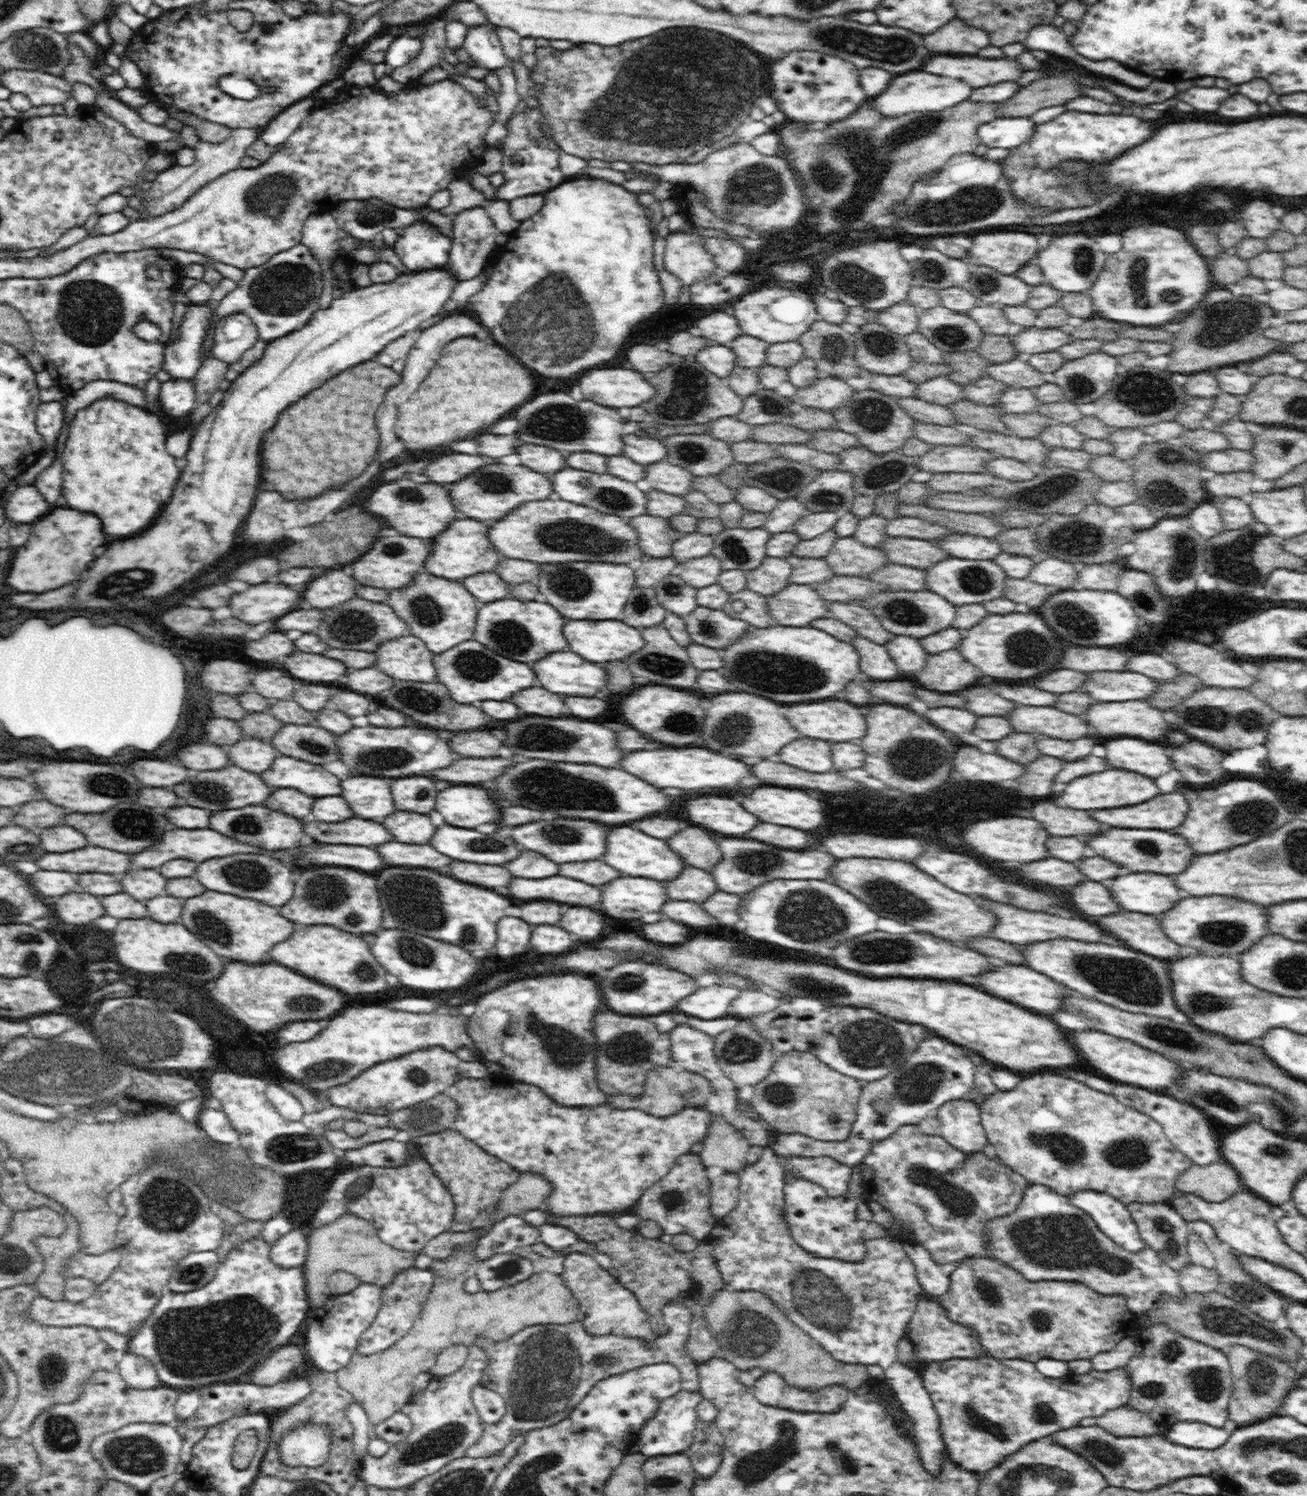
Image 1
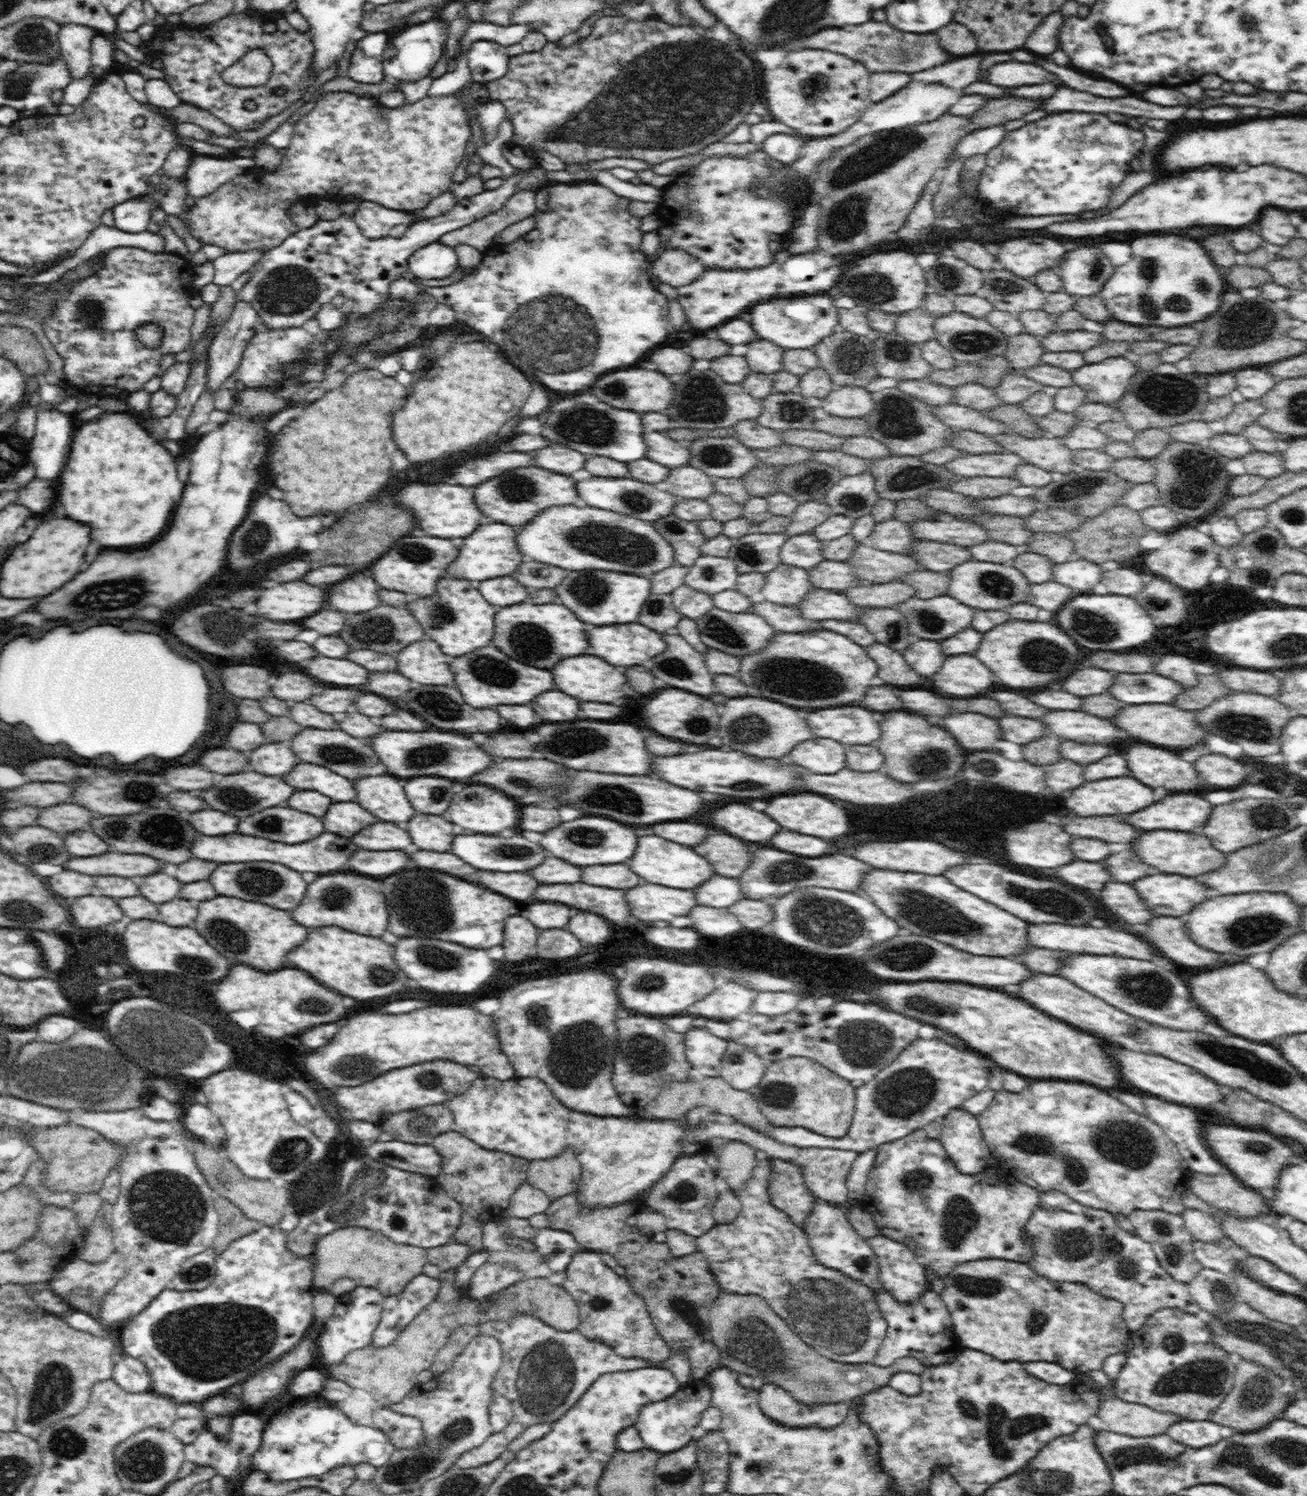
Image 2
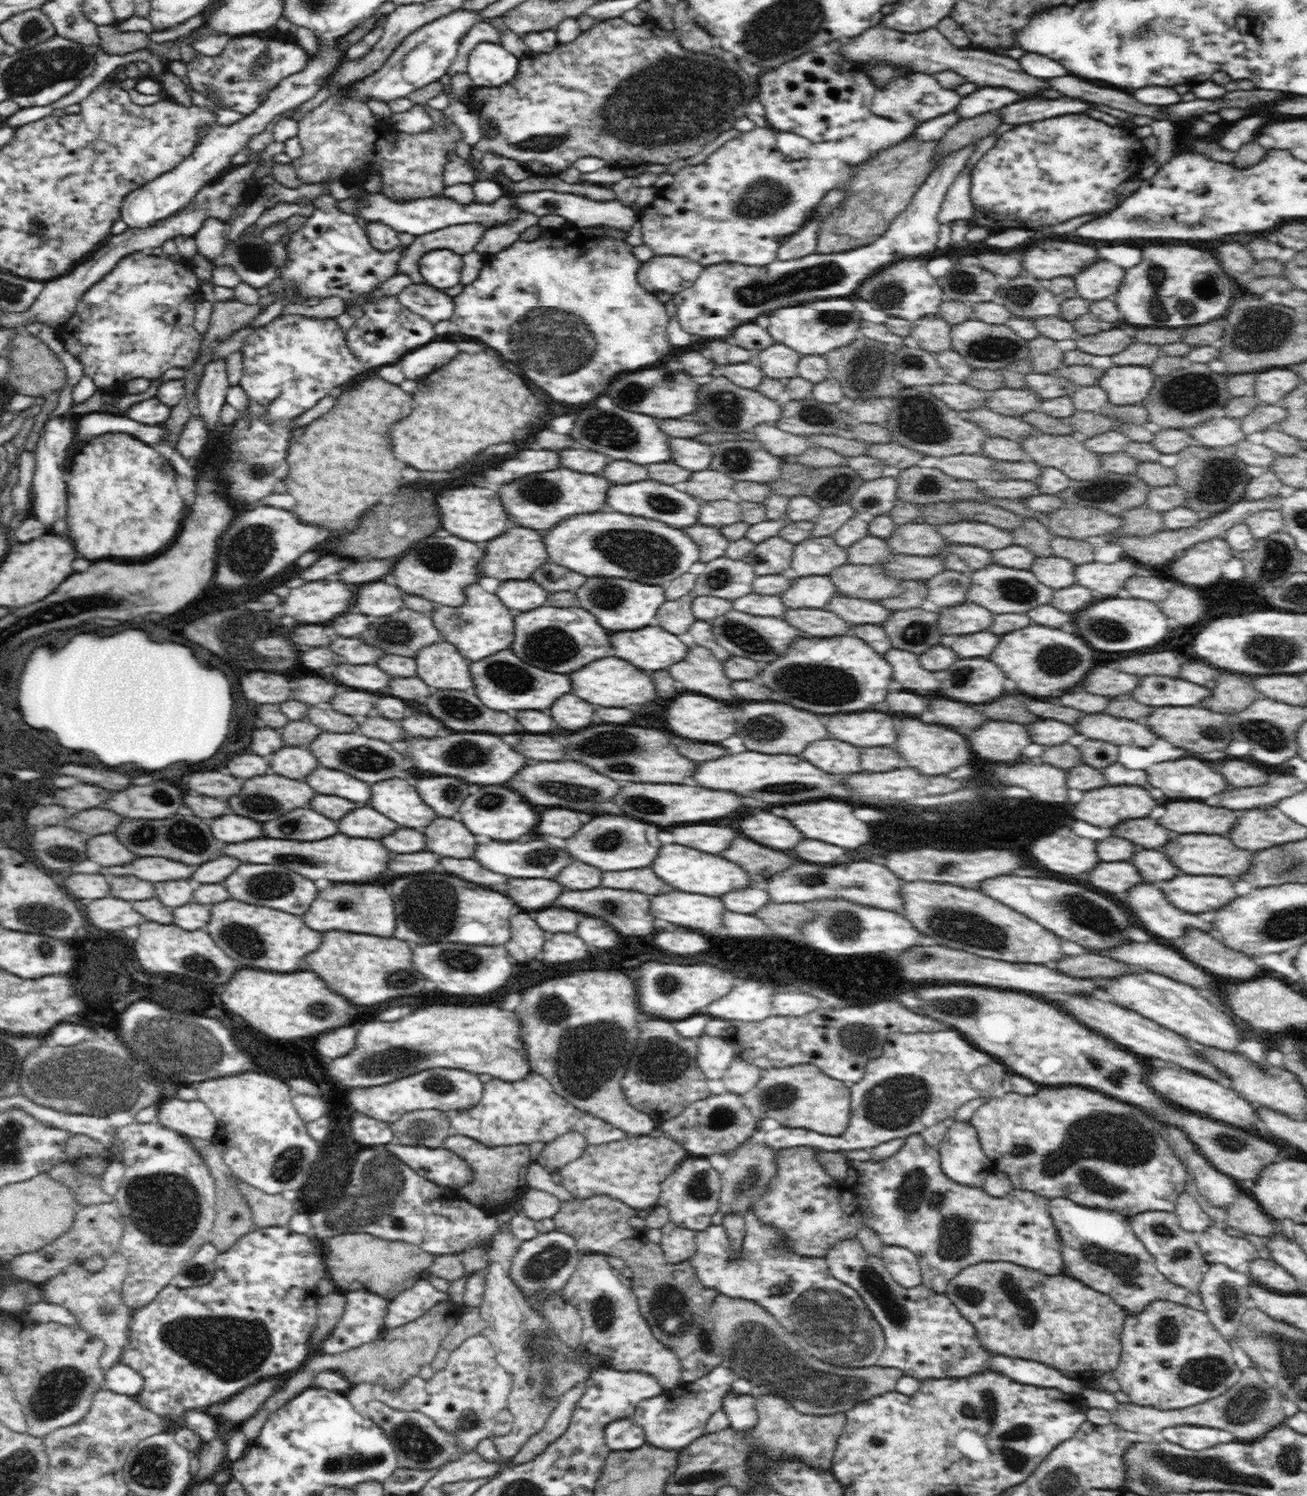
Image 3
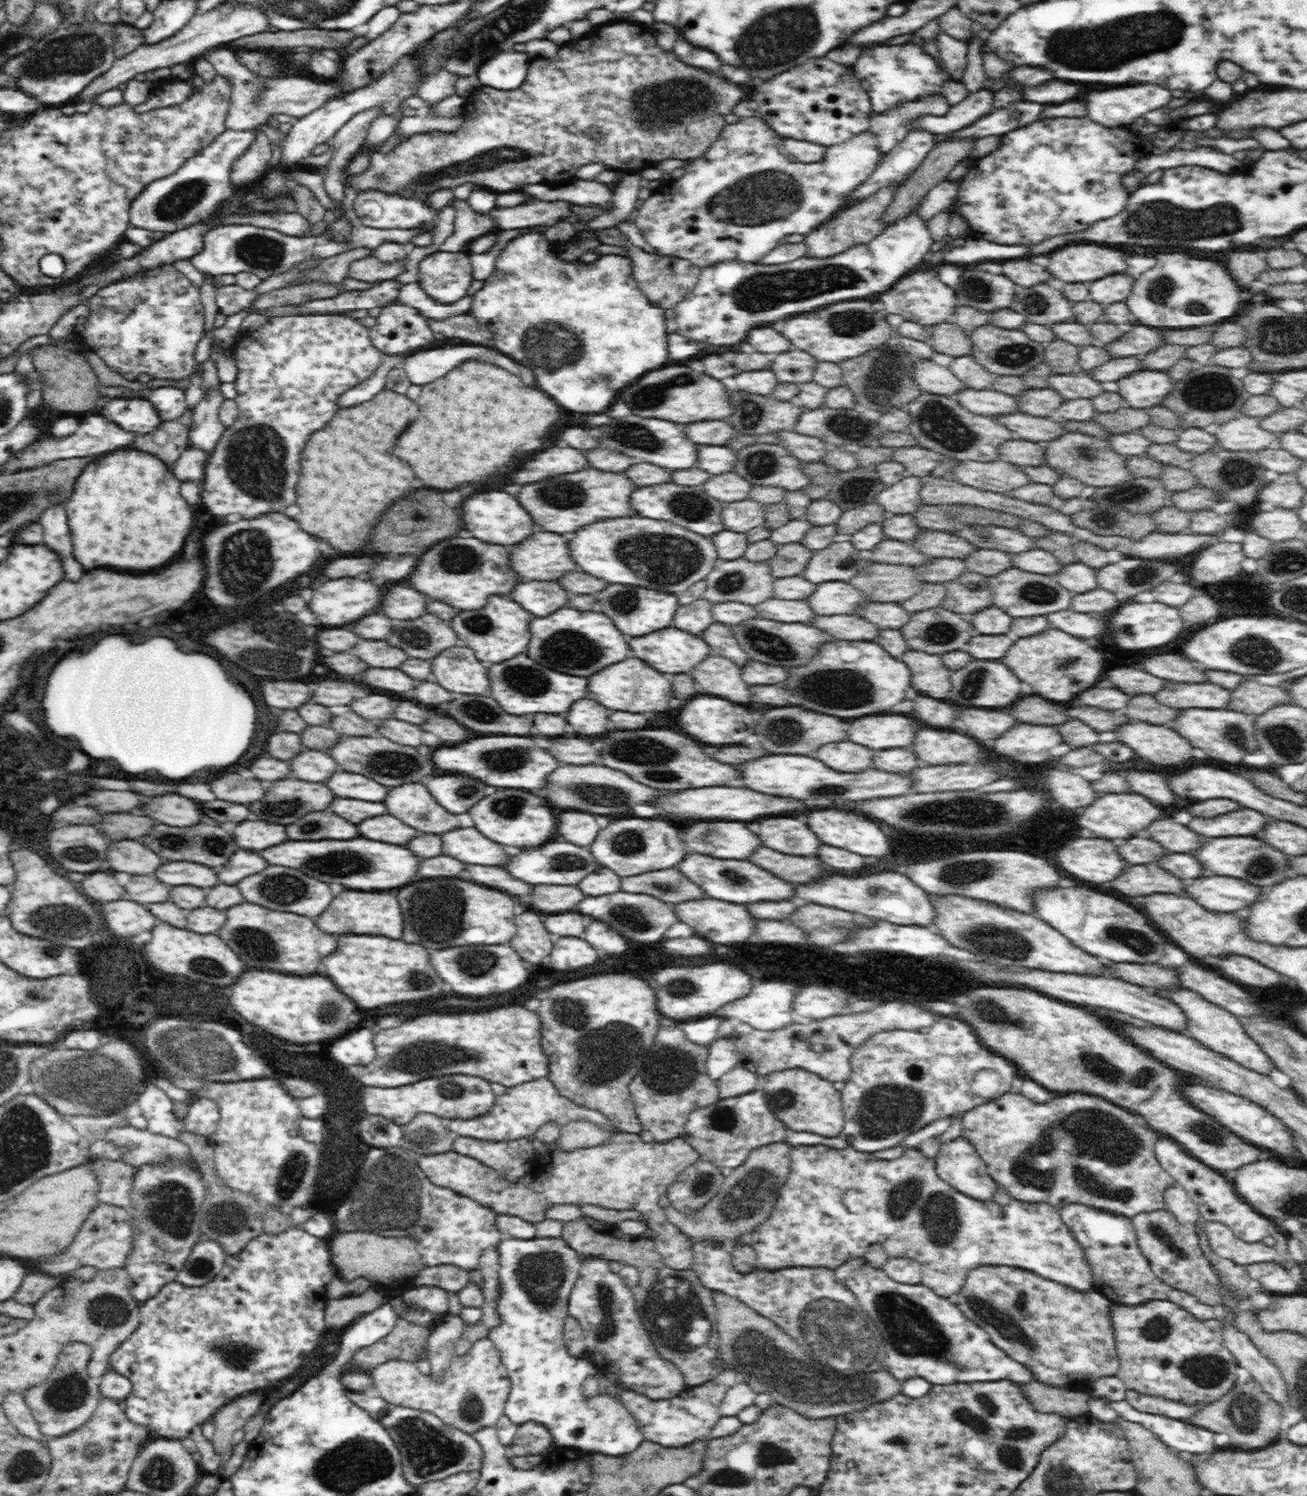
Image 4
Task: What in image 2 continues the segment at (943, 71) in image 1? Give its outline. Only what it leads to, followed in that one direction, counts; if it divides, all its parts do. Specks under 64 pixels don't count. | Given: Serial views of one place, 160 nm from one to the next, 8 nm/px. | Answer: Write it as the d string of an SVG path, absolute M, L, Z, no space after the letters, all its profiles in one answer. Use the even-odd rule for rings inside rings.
M1017 60L1005 61L994 64L988 70L988 76L984 78L996 86L1024 86L1024 84L1042 84L1042 82L1054 82L1062 86L1062 82L1050 74L1048 70L1034 66L1034 63L1018 62Z

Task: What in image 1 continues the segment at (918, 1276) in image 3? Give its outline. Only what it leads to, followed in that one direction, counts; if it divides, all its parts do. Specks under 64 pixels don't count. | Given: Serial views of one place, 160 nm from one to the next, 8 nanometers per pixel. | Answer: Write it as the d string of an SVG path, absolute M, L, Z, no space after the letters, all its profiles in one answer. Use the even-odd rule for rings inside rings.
M766 1146L762 1156L739 1171L739 1198L737 1205L722 1218L704 1239L713 1247L713 1255L726 1284L733 1290L761 1292L771 1298L787 1315L788 1320L807 1332L836 1360L846 1364L878 1365L885 1372L885 1383L894 1390L895 1398L916 1423L916 1442L926 1471L940 1473L944 1440L939 1430L940 1420L930 1393L925 1389L920 1373L912 1371L897 1361L896 1342L906 1334L908 1320L918 1307L918 1296L923 1294L922 1285L916 1276L916 1267L911 1260L908 1247L889 1238L865 1240L864 1258L856 1263L836 1258L818 1258L804 1250L792 1238L783 1216L783 1176L787 1170L787 1159L779 1157L775 1150Z

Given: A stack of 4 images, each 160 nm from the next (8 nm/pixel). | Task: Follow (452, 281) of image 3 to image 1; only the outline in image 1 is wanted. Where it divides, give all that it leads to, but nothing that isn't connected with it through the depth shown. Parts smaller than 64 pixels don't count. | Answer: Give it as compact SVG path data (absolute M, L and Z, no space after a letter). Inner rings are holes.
M426 222L397 228L392 249L410 271L432 271L449 264L450 238Z

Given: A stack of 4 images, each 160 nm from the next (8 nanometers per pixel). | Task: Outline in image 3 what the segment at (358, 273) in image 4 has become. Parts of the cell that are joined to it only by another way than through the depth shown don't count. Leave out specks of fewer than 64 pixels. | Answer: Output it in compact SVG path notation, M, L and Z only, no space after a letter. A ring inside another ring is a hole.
M479 222L470 224L455 224L417 236L409 244L406 254L398 263L398 270L407 274L415 284L429 285L420 274L418 260L428 252L447 249L460 256L474 251L481 241L485 230L490 228Z

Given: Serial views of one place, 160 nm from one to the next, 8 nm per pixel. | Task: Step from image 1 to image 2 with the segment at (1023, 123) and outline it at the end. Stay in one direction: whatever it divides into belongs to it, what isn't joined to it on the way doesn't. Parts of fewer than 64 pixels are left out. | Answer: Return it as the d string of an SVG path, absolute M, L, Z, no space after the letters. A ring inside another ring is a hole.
M1004 124L986 126L986 128L974 129L970 134L960 139L956 145L956 160L968 158L976 154L988 154L998 143L1004 140L1006 133L1010 132Z

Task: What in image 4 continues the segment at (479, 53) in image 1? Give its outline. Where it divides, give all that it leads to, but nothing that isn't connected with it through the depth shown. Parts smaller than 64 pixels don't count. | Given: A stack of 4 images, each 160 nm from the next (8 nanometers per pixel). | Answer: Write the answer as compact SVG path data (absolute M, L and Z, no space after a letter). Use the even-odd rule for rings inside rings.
M494 52L478 64L476 75L482 86L498 91L514 90L524 82L530 60L526 52Z

